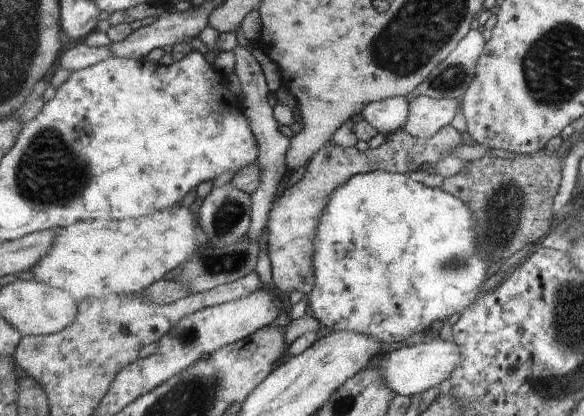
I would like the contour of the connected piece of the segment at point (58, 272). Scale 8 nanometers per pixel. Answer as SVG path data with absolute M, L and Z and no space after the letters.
M182 205L176 206L153 216L79 221L59 234L45 258L27 276L65 289L73 294L78 304L88 298L103 300L112 295L140 293L180 266L194 248L194 216Z

